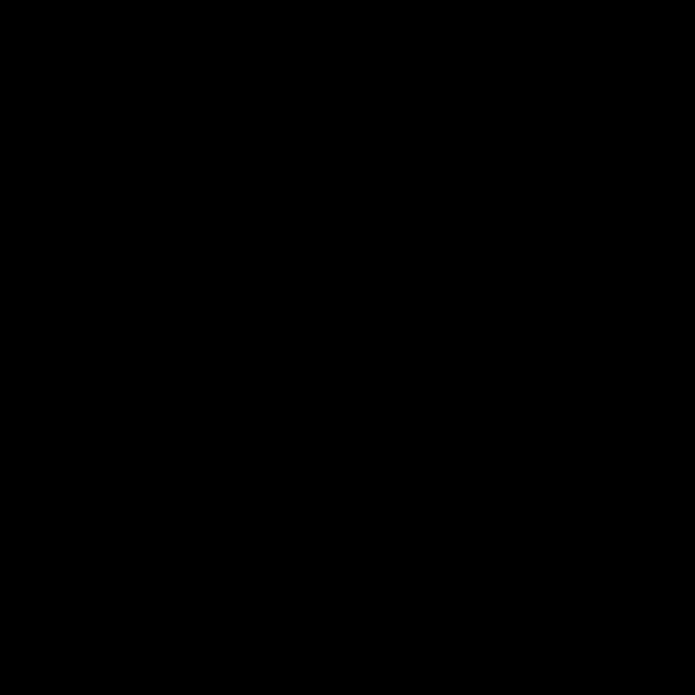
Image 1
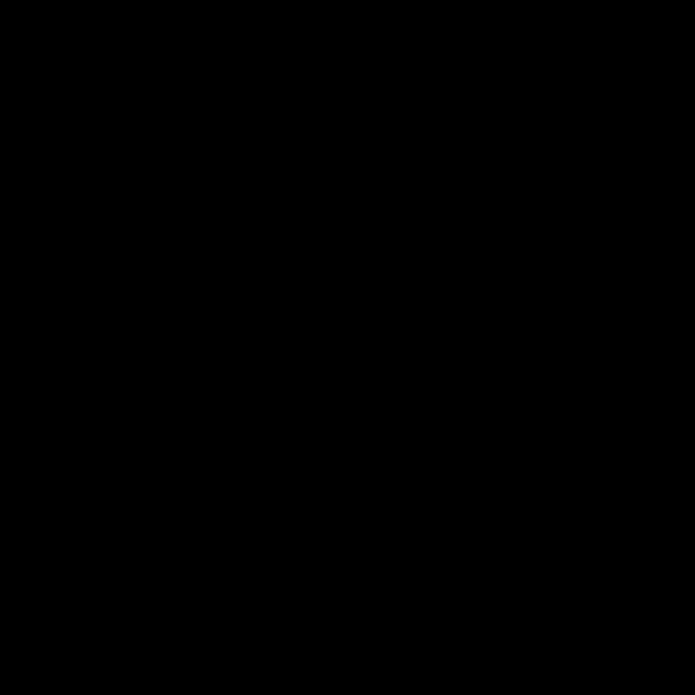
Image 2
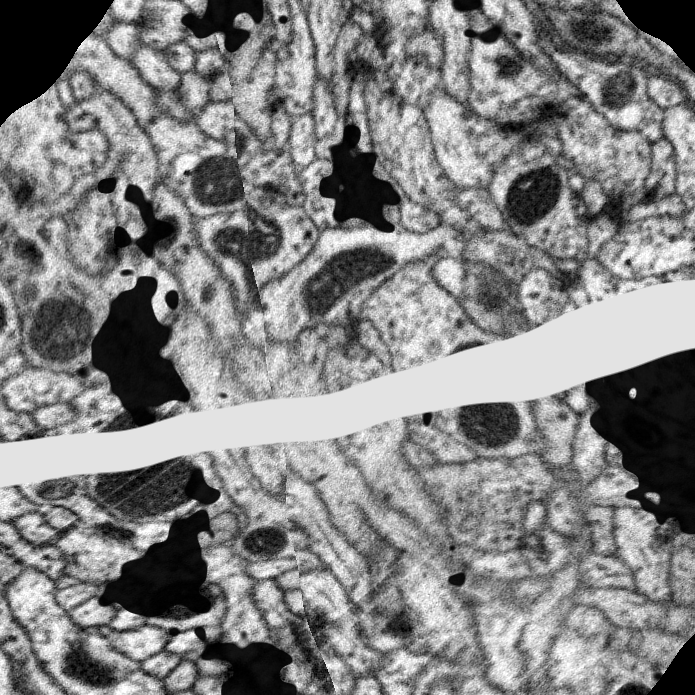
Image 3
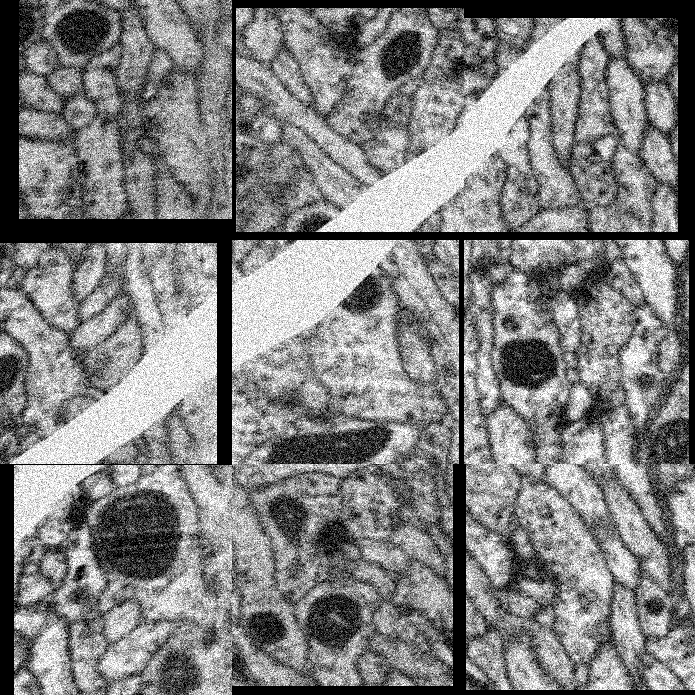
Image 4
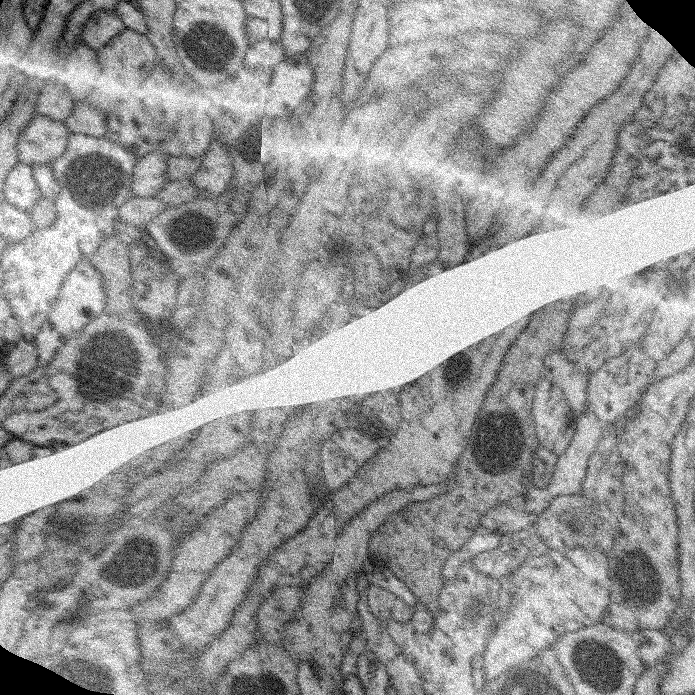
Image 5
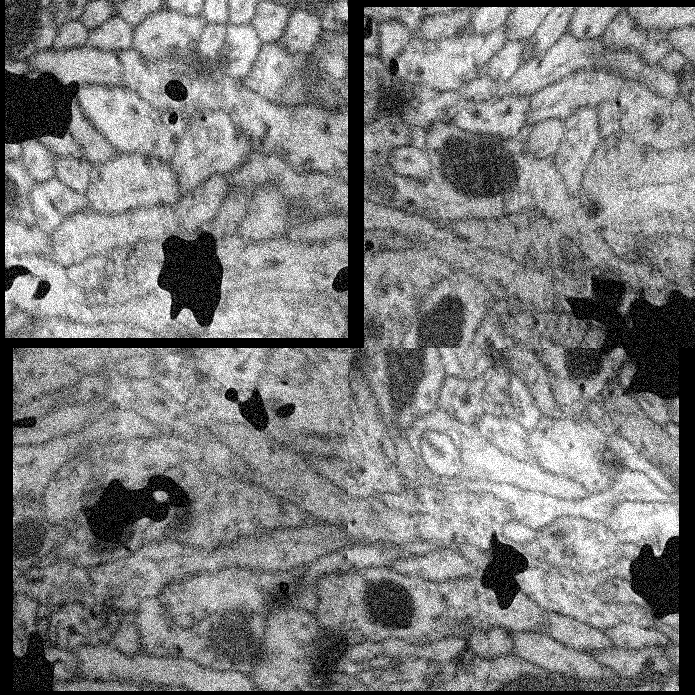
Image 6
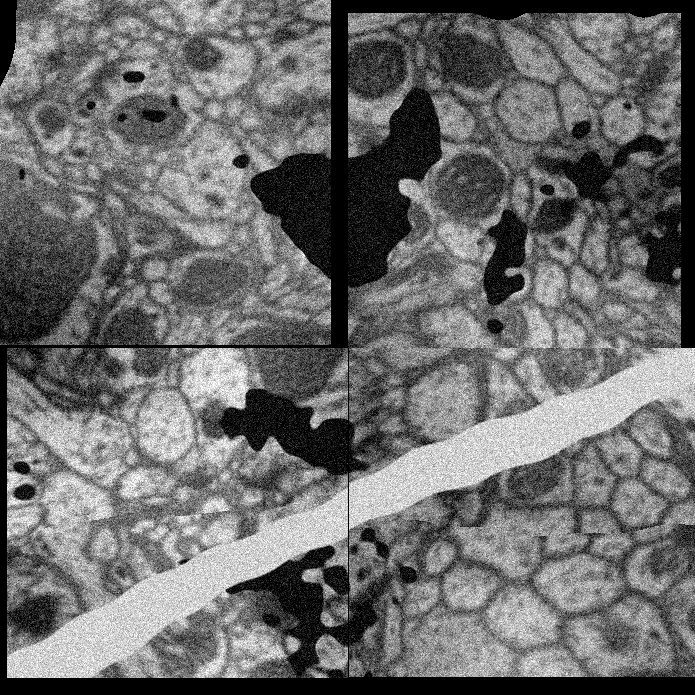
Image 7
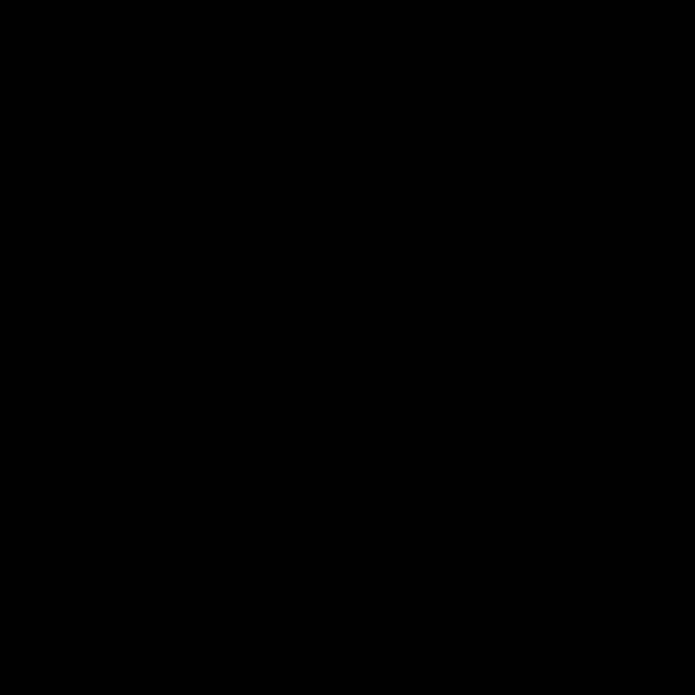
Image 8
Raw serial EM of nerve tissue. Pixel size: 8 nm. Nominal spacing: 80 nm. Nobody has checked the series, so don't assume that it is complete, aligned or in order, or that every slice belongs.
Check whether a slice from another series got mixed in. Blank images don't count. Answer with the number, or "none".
7

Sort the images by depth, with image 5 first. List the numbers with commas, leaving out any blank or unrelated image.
5, 3, 4, 6

